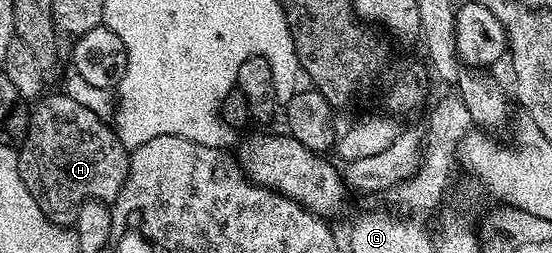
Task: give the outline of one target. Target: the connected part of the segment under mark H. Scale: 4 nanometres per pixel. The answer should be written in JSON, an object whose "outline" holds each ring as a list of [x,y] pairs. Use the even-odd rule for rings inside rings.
{"outline":[[[44,95],[31,106],[28,114],[28,138],[18,146],[20,159],[20,178],[32,200],[40,205],[40,209],[48,220],[55,225],[71,226],[76,220],[82,203],[87,201],[103,201],[111,203],[122,191],[124,180],[128,174],[129,150],[124,147],[109,122],[103,121],[86,110],[74,99],[65,95],[48,97]]]}

